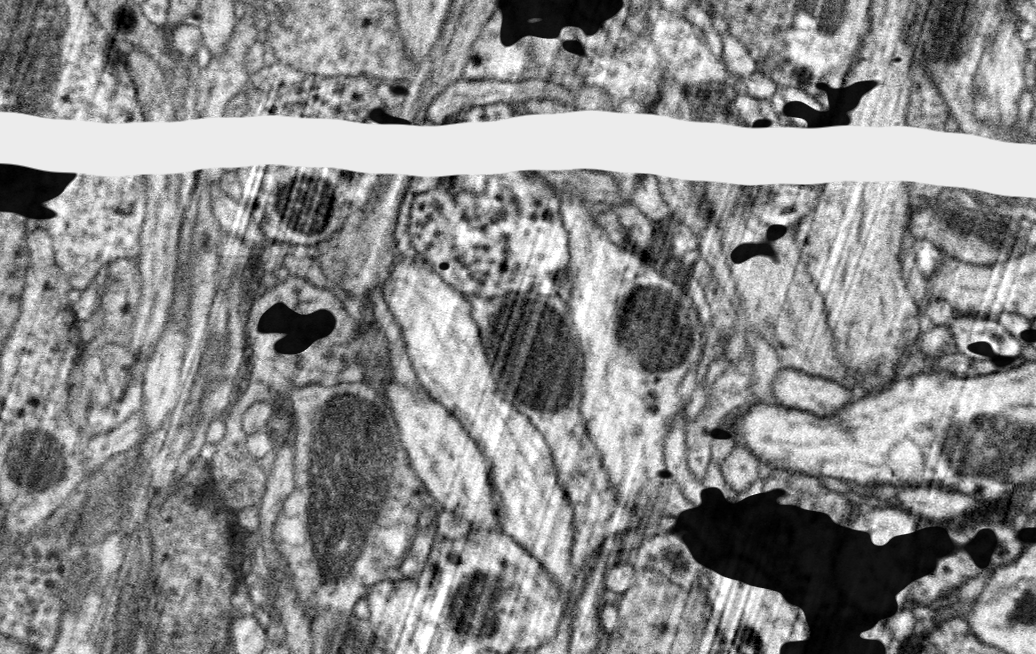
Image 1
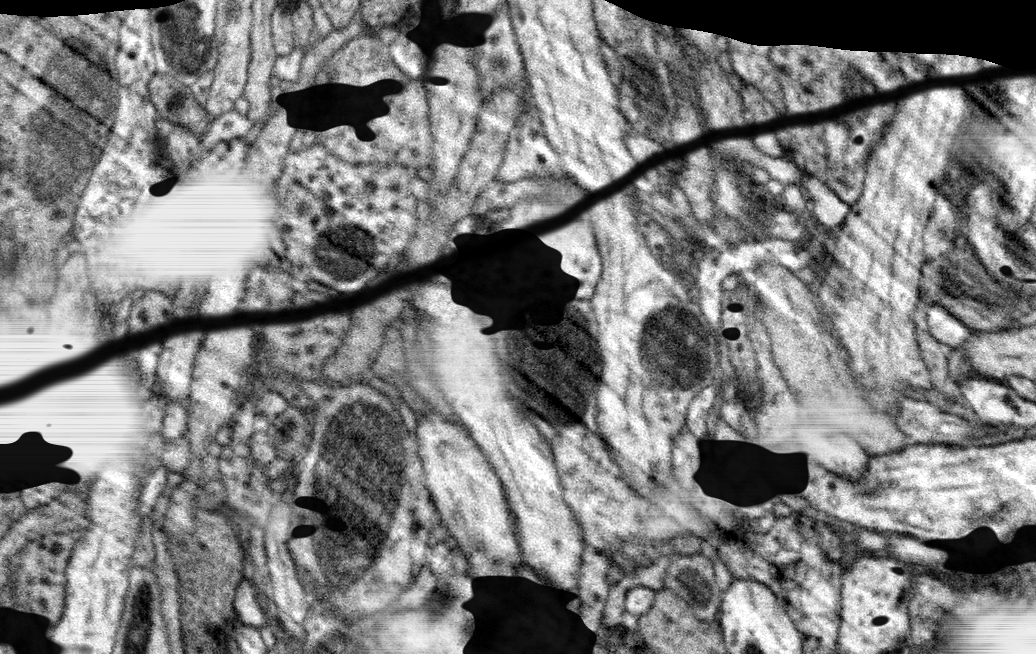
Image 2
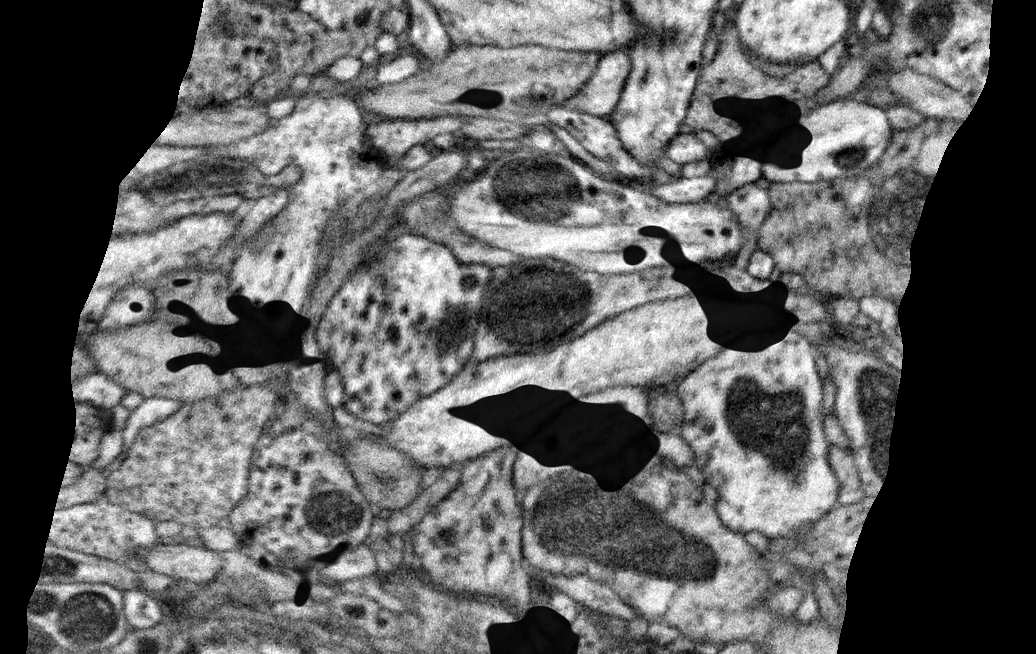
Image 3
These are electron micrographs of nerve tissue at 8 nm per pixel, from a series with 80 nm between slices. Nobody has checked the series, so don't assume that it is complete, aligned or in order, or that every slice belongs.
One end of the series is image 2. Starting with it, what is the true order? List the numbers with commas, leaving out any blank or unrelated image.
2, 1, 3

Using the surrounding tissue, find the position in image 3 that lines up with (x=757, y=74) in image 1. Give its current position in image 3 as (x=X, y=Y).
(x=354, y=58)

